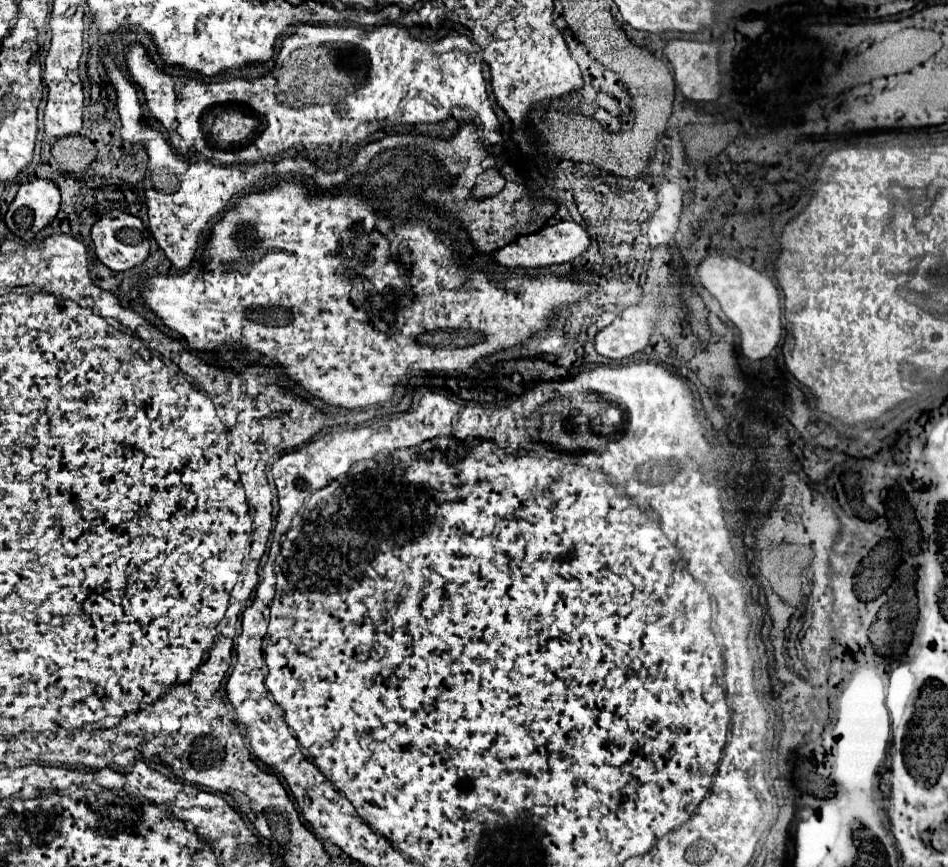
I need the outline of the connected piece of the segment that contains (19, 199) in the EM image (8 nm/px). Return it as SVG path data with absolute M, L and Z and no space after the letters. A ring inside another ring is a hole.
M35 178L21 184L5 214L5 224L19 240L31 242L57 216L59 200L59 190L51 180Z

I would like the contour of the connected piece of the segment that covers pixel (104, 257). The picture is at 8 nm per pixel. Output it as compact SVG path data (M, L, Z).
M109 212L97 220L91 228L91 238L95 244L95 254L99 262L103 262L107 268L115 272L127 272L139 264L143 264L149 258L151 250L151 232L143 226L143 222L137 216L125 214L125 212Z

